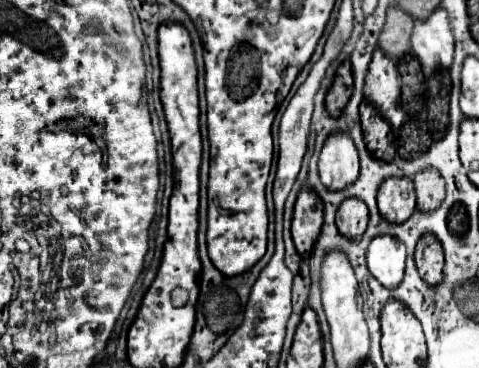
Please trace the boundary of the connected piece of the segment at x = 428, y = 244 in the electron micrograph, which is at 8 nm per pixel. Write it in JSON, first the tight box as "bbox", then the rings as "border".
{"bbox":[416,234,444,284],"border":[[[424,234],[416,244],[416,266],[420,276],[428,284],[436,284],[442,278],[442,266],[444,266],[444,254],[442,244],[434,234]]]}

